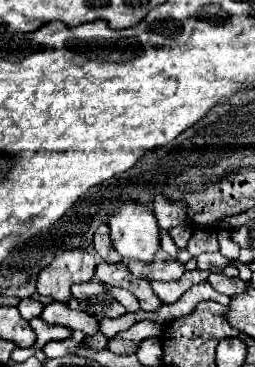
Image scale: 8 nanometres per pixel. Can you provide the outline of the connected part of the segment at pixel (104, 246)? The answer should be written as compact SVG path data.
M100 224L98 230L96 230L96 234L94 234L94 250L96 250L96 254L98 254L102 260L106 260L106 262L110 262L110 264L116 264L116 262L120 262L122 258L118 256L118 252L112 250L112 244L110 244L110 236L108 236L108 234L110 234L110 232L108 232L108 226L106 226L106 224Z

